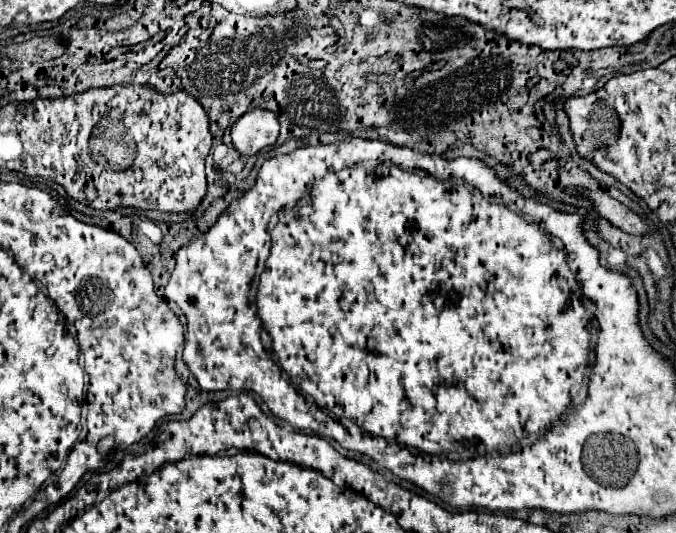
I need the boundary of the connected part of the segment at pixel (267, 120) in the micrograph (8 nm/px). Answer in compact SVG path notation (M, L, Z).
M254 108L240 116L232 126L232 144L242 156L254 156L278 138L280 122L274 112Z

